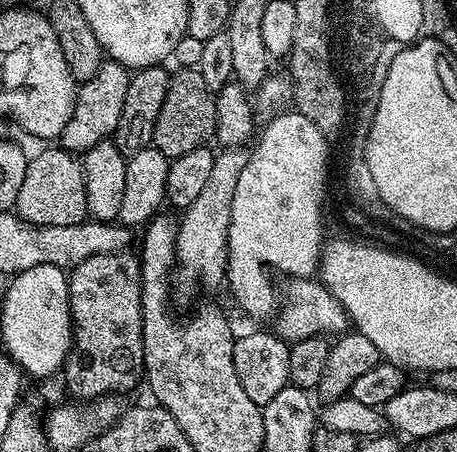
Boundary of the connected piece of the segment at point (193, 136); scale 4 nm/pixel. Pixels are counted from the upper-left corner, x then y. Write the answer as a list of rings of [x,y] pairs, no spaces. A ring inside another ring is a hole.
[[[182,68],[170,80],[168,96],[164,96],[164,104],[160,108],[160,116],[156,116],[156,128],[152,145],[168,159],[184,156],[184,152],[192,152],[192,148],[207,145],[214,138],[216,128],[215,91],[204,84],[204,76],[196,68]]]

